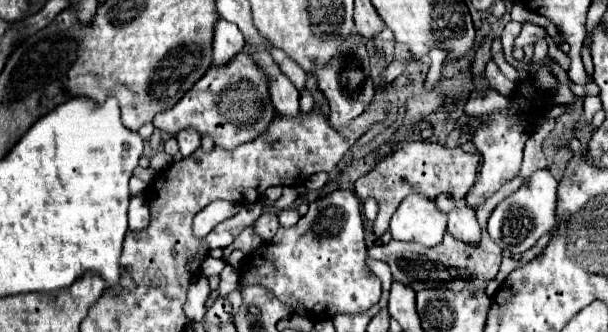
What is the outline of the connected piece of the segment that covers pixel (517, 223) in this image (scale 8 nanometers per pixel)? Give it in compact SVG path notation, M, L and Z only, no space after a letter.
M549 170L533 172L519 190L503 198L489 218L489 236L505 252L525 252L535 246L535 242L555 226L555 200L557 200L557 180Z

